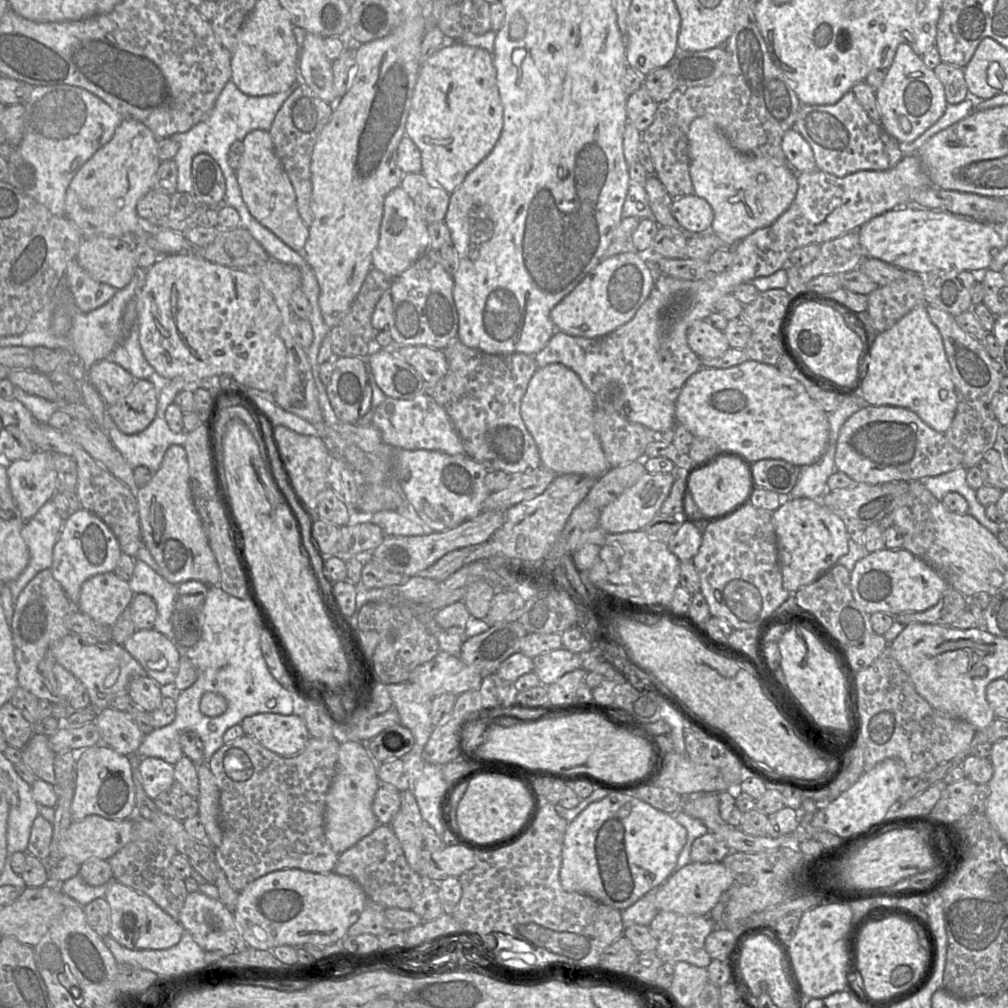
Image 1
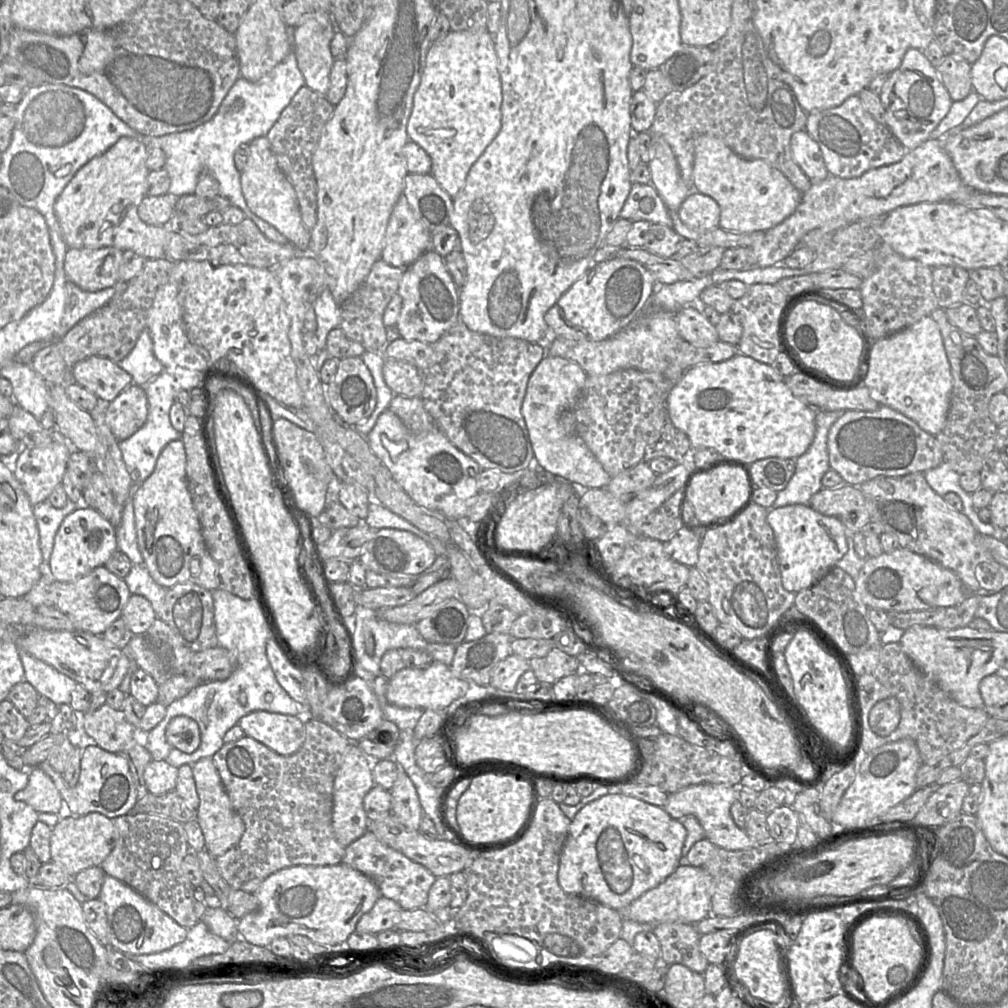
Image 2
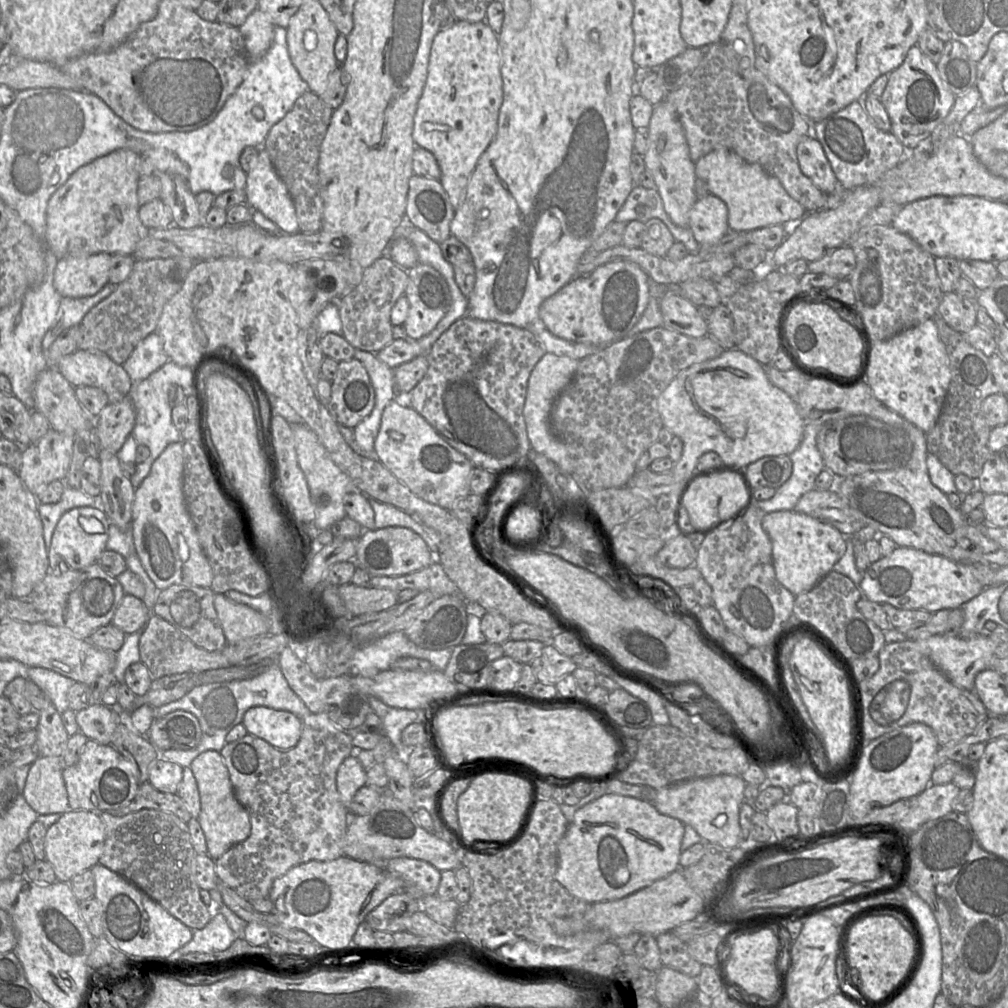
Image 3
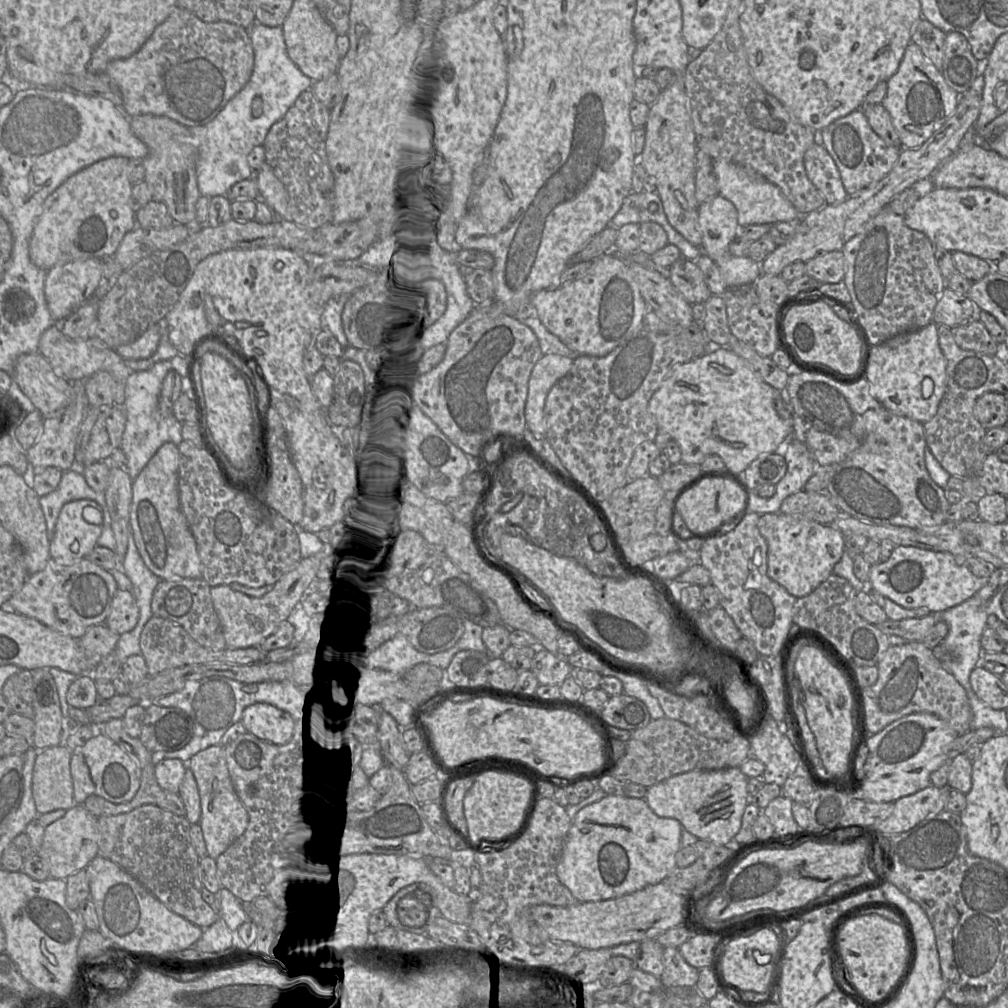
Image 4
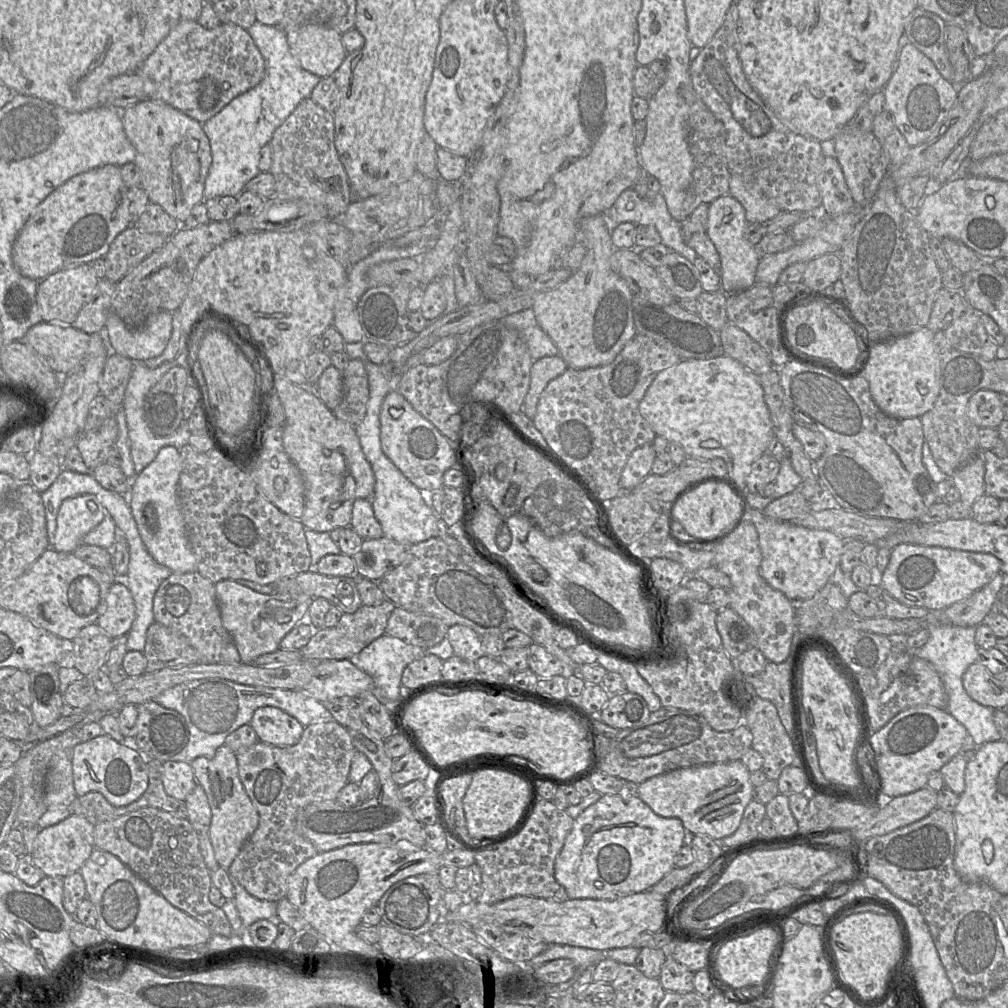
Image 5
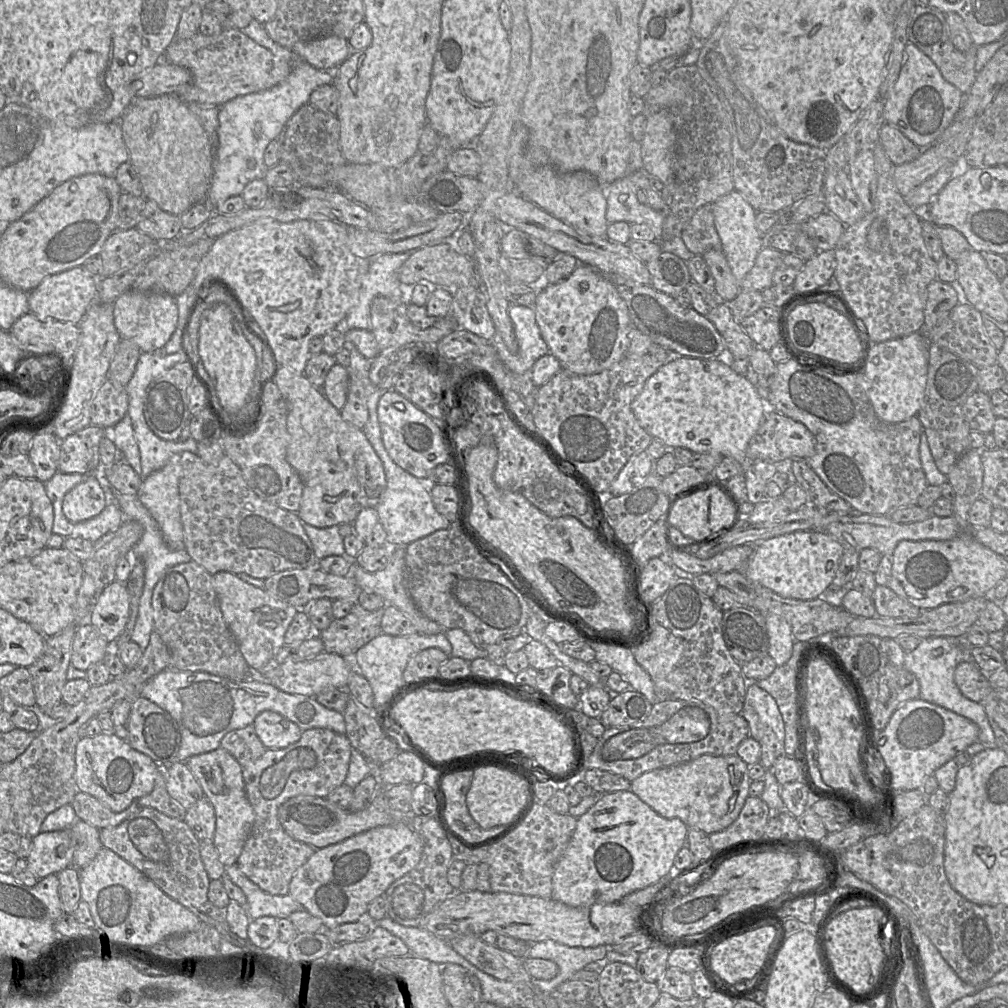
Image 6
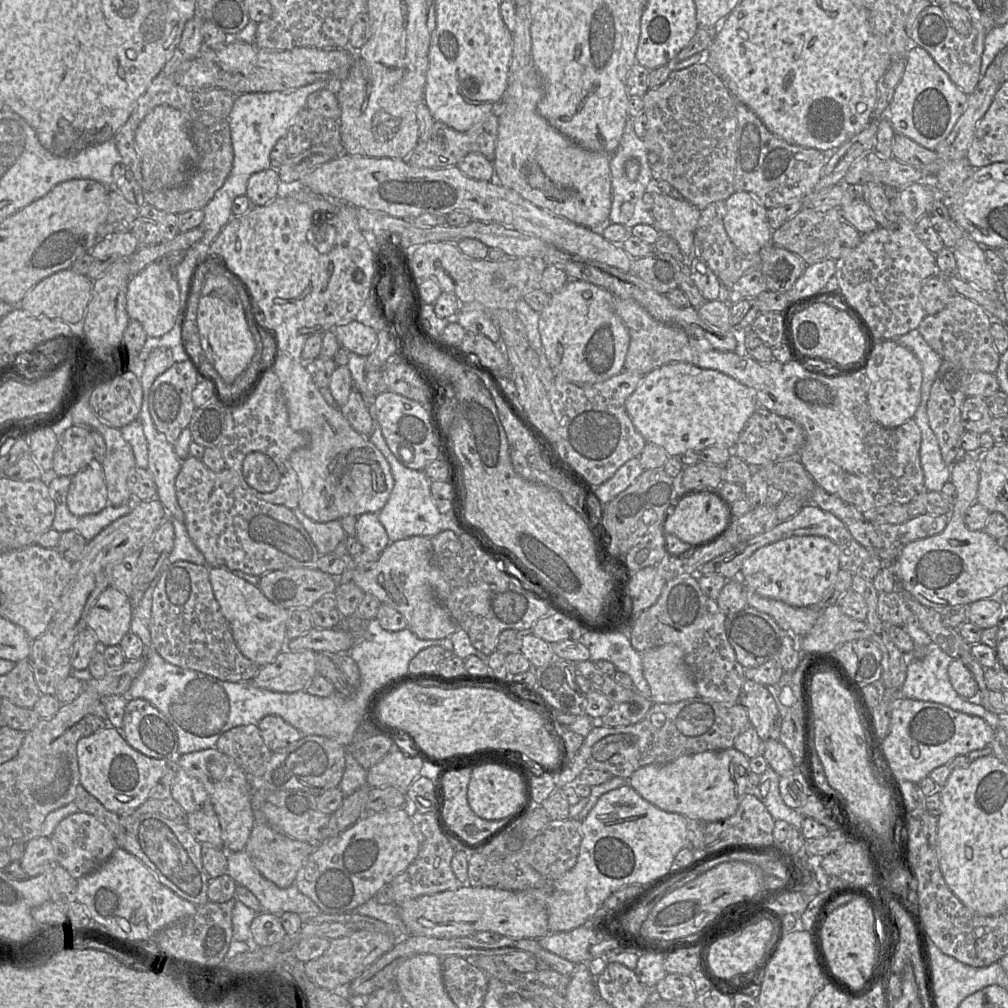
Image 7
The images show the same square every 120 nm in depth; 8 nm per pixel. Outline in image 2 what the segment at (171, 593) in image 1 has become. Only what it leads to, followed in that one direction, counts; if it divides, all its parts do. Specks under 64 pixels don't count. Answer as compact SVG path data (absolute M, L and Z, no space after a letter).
M132 564L130 572L124 578L124 581L131 594L144 596L151 603L158 617L167 588L153 580L144 564Z

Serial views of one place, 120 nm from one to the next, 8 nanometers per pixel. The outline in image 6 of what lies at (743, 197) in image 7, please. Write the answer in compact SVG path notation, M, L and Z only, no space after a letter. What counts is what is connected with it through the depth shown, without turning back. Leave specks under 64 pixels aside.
M734 190L713 203L713 214L715 227L721 240L721 250L736 281L741 283L754 266L763 248L762 236L755 226L757 212L740 193Z

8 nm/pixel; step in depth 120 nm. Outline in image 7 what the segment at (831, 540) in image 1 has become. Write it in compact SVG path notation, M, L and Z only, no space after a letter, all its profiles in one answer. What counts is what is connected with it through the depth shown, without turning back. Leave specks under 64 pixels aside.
M795 536L756 550L743 561L739 579L756 594L794 607L816 607L840 570L839 548L822 536Z

